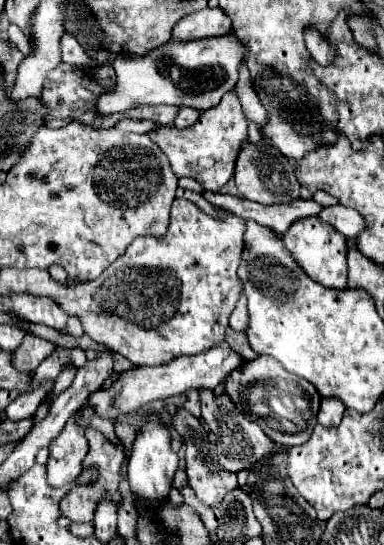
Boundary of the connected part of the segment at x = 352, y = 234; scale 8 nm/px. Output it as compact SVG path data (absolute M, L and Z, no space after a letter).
M325 206L323 214L319 214L319 218L323 218L323 222L333 224L345 238L349 240L357 240L357 236L367 228L363 216L357 210L351 210L349 206Z

